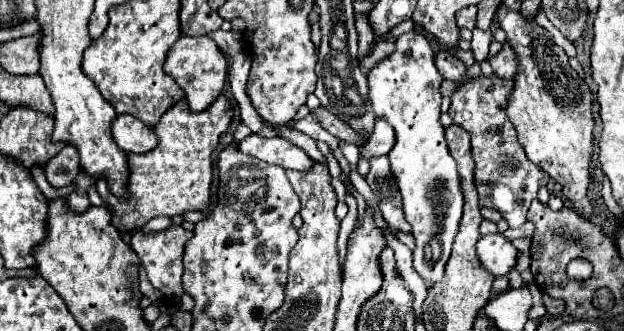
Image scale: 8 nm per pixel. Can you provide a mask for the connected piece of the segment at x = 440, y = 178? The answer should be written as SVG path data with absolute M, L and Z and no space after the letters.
M420 32L402 34L396 40L396 52L368 72L372 108L378 118L386 118L396 130L396 144L388 158L404 200L406 220L416 238L414 270L424 282L432 284L444 276L464 206L456 162L448 152L440 124L440 84L442 76L434 64L434 52Z

